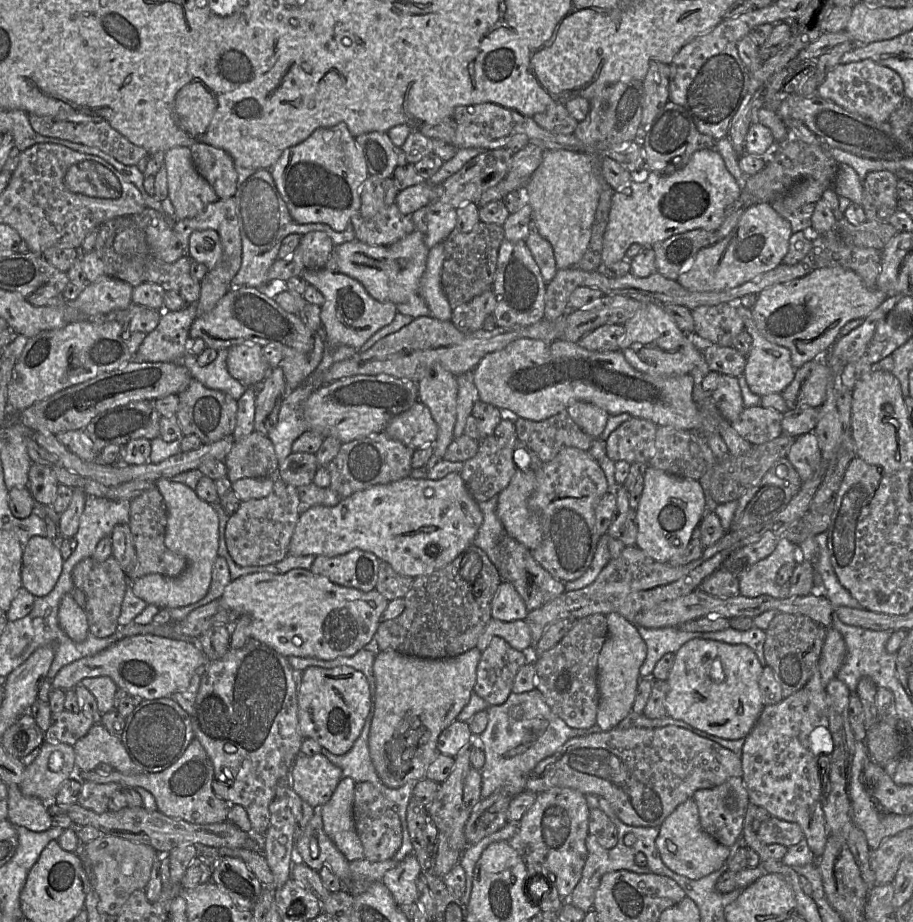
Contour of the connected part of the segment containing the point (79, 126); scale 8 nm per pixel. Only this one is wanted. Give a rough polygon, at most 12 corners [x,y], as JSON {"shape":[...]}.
{"shape":[[28,114],[41,135],[96,147],[128,166],[148,155],[102,118]]}

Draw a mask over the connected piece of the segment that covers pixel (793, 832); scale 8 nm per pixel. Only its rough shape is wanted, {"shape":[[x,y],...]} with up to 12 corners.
{"shape":[[776,817],[763,821],[757,836],[787,848],[804,838],[797,823]]}

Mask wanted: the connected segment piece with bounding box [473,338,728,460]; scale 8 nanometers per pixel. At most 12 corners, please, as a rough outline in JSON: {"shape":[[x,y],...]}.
{"shape":[[522,338],[473,370],[477,398],[545,420],[574,402],[704,433],[690,374]]}

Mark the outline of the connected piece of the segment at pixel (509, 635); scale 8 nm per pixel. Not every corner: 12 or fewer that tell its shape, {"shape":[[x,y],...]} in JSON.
{"shape":[[491,619],[477,641],[484,651],[493,637],[512,648],[532,649],[525,620]]}

